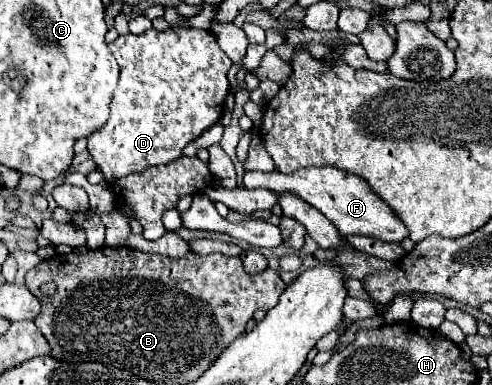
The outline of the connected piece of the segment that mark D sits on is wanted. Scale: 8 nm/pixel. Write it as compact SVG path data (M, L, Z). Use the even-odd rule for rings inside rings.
M173 26L165 32L151 28L141 36L125 34L111 42L109 48L120 66L119 84L113 92L109 122L89 136L89 154L95 166L103 172L105 182L115 184L121 176L179 158L181 150L191 140L219 122L225 110L225 96L229 92L227 72L231 68L231 60L217 46L217 40L211 32L179 26Z

